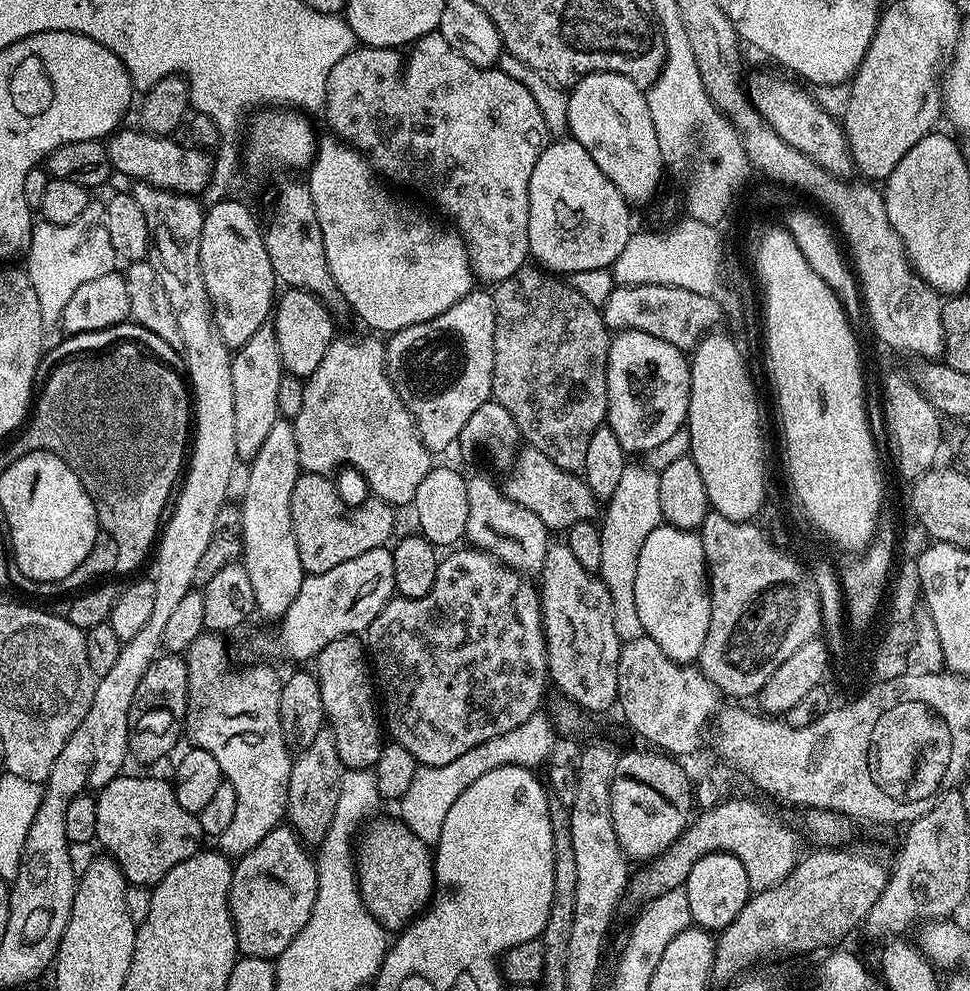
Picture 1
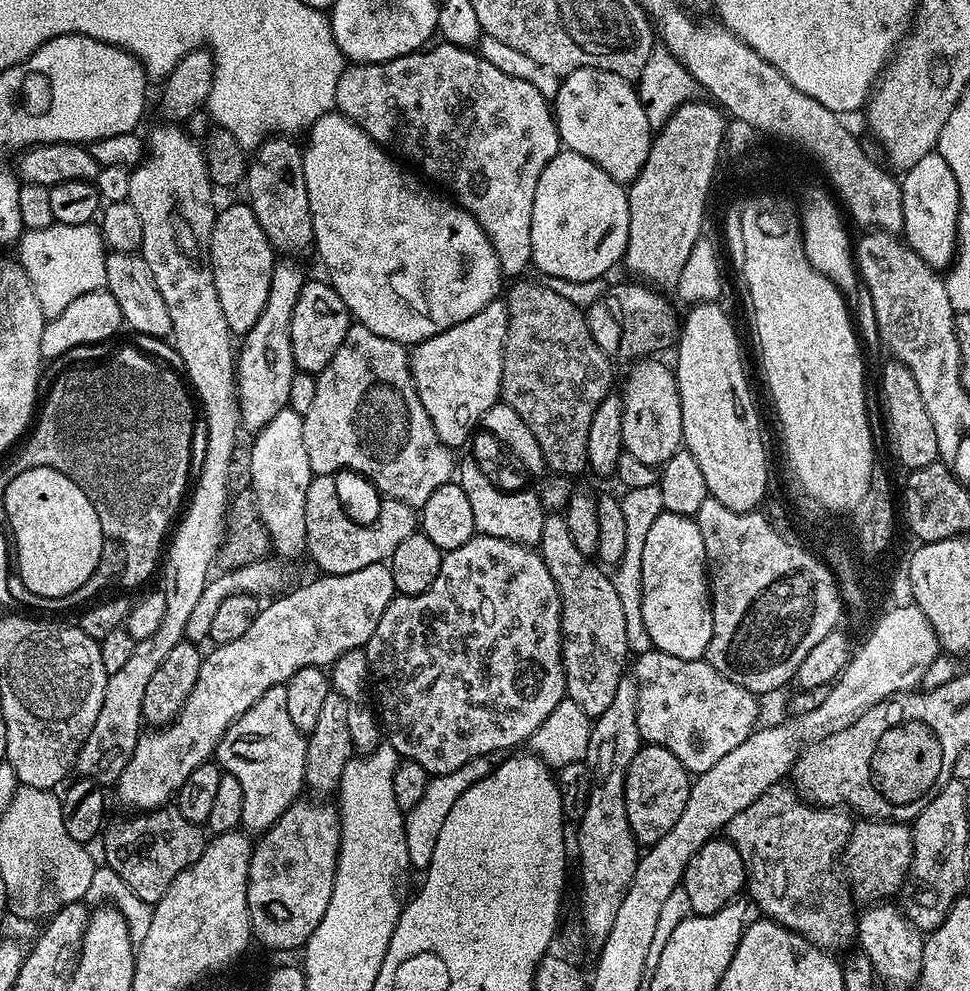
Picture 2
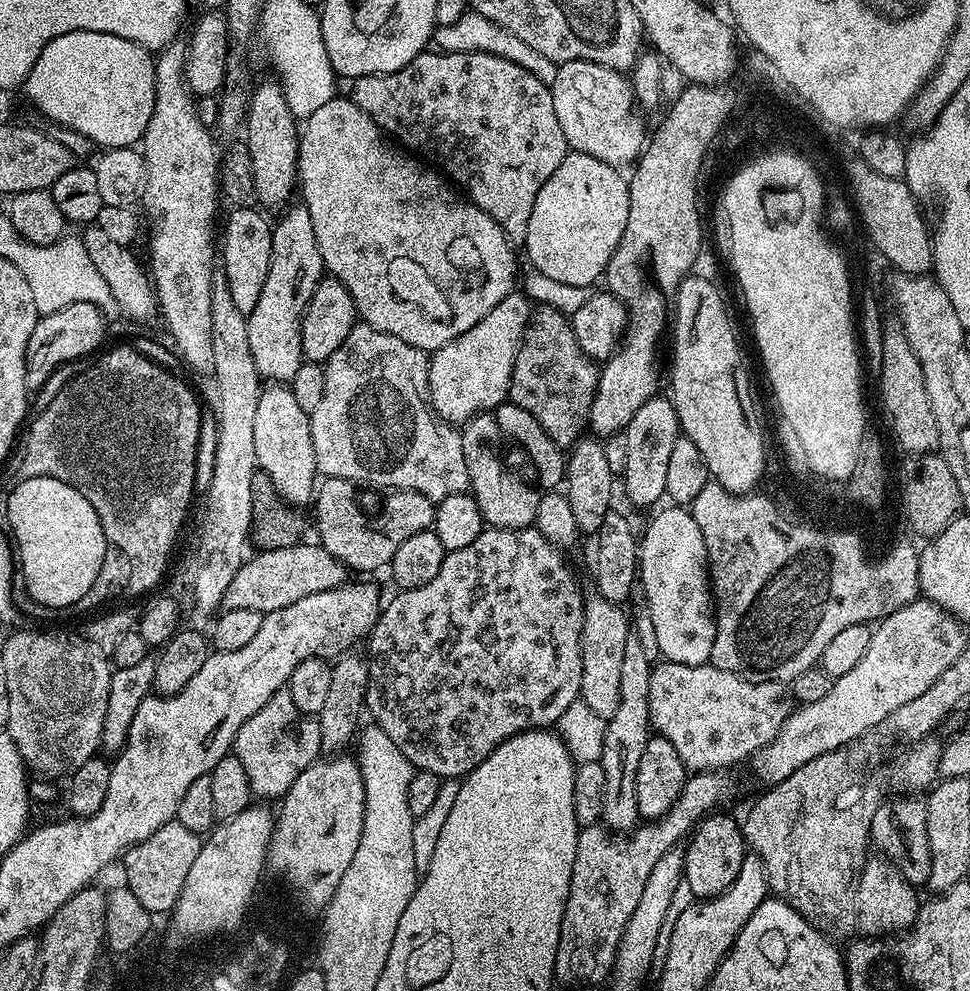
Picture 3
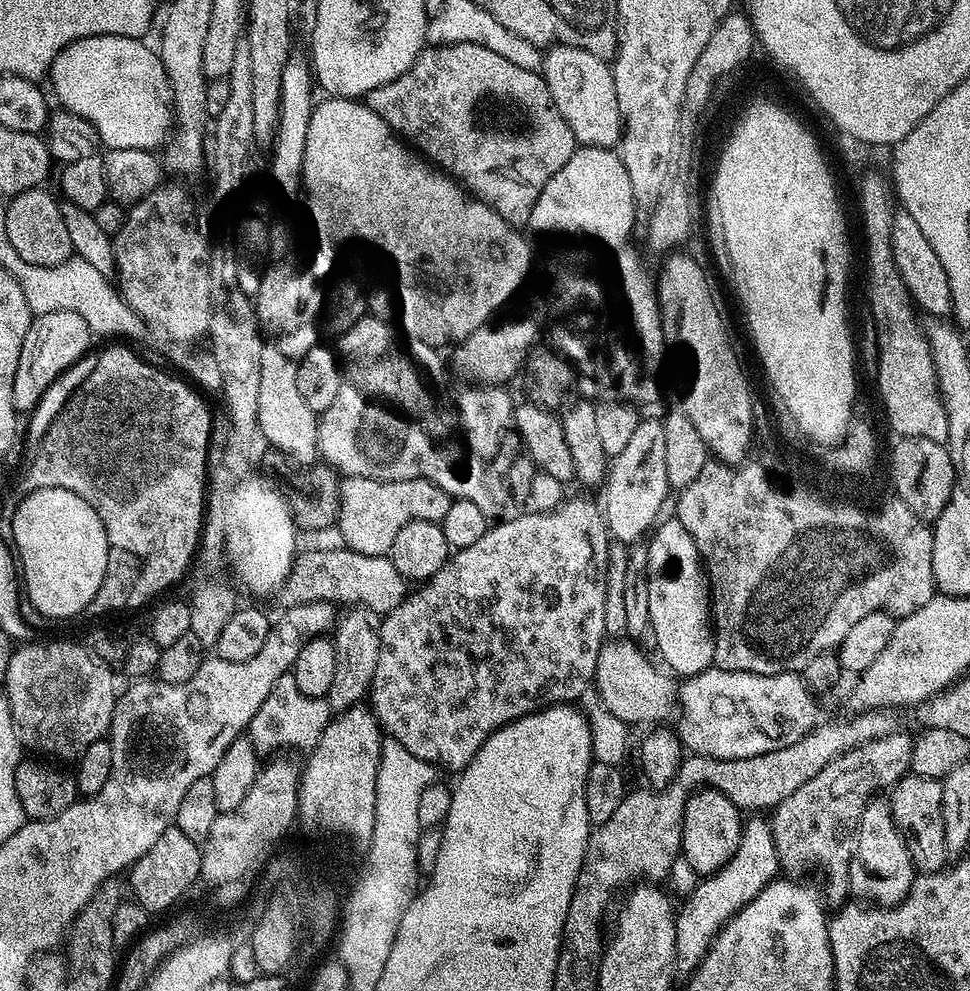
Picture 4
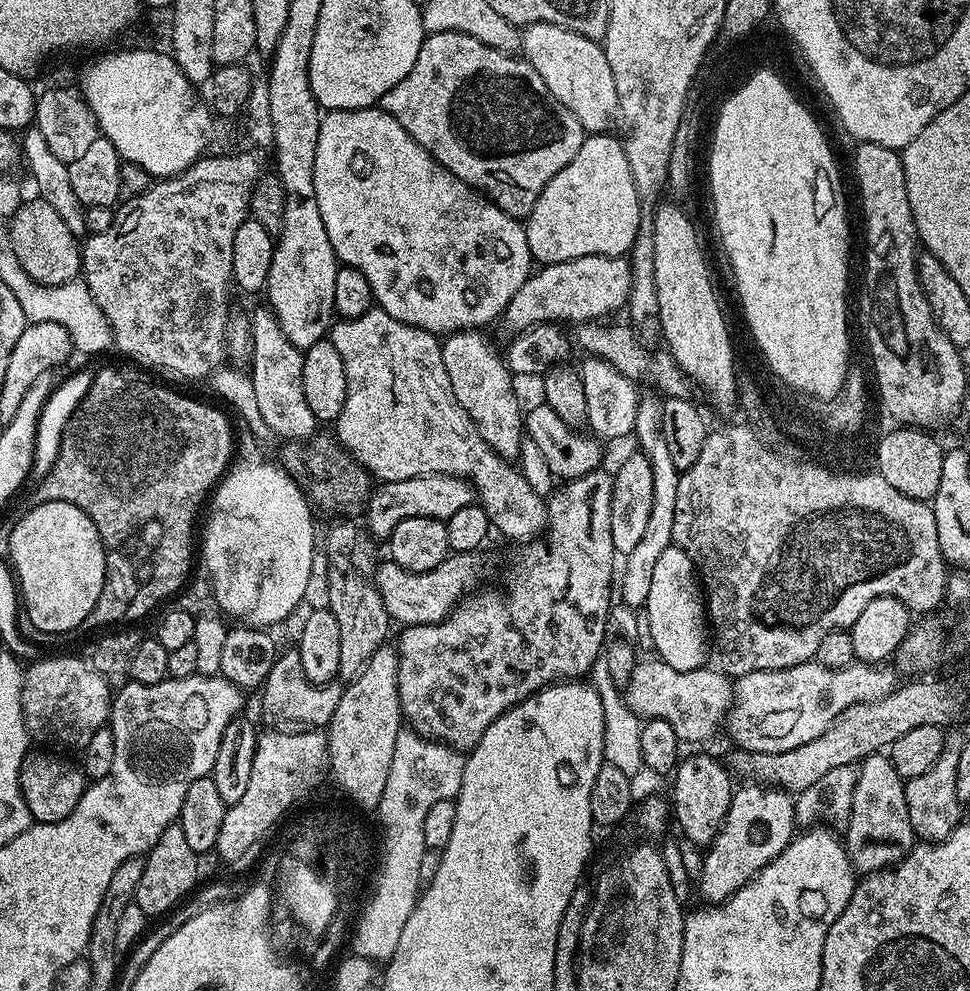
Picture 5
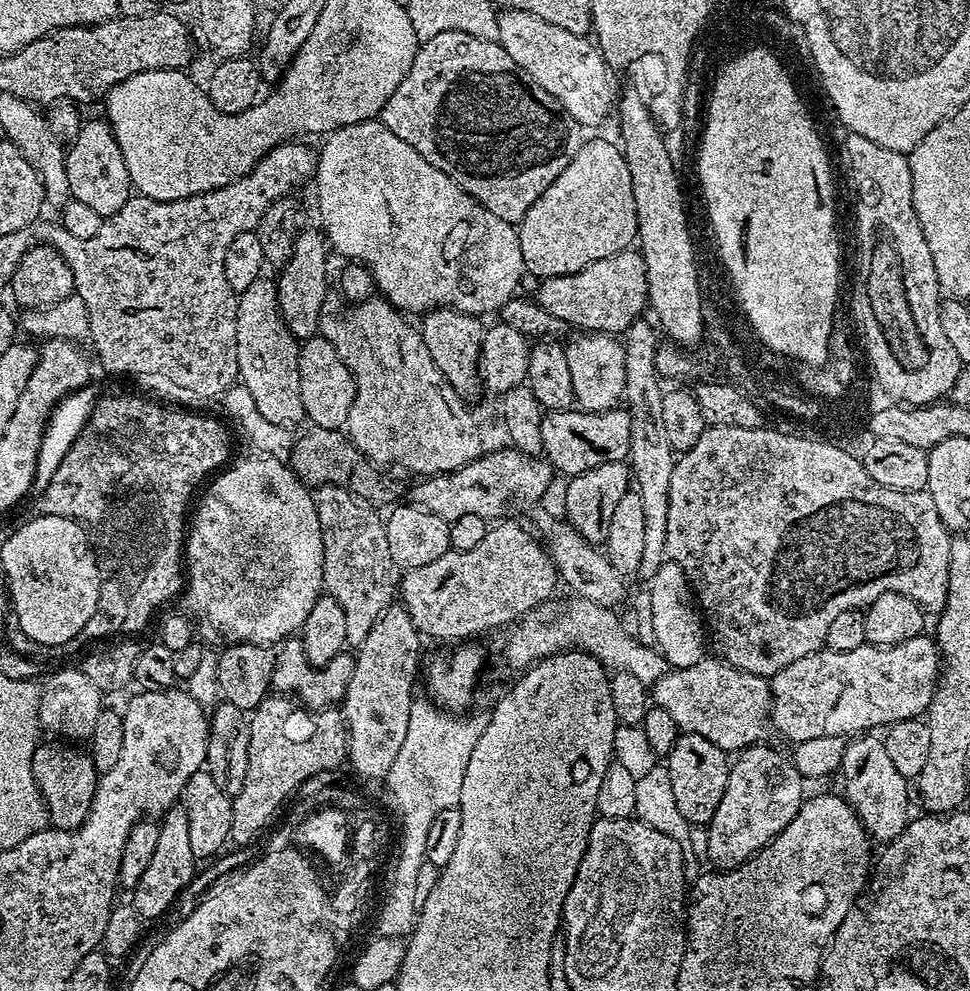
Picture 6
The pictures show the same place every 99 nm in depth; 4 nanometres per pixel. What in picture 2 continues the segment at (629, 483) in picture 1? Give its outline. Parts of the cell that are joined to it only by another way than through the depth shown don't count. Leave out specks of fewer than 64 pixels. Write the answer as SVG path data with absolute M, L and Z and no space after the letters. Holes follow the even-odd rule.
M659 485L640 486L626 493L619 501L626 522L624 554L615 566L612 574L612 585L621 599L623 614L626 619L626 640L629 653L640 655L653 649L652 639L646 631L642 620L642 553L646 542L647 531L654 524L654 519L663 511L662 496Z

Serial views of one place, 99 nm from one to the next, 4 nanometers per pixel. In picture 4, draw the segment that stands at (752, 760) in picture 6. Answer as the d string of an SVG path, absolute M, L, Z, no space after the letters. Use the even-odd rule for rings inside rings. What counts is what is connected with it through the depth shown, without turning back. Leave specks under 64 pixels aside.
M752 814L743 821L744 829L738 842L738 850L714 874L703 877L688 896L683 897L676 914L676 967L677 973L691 974L699 968L708 948L724 929L730 917L738 914L762 894L767 884L777 879L781 871L778 850L774 846L771 823L760 814Z

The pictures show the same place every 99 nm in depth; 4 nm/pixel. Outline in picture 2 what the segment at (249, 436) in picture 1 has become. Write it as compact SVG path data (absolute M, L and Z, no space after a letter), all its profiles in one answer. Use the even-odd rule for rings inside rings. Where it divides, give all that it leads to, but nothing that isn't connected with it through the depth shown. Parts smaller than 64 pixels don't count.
M280 258L273 263L270 278L270 294L266 294L266 306L250 331L243 333L244 345L239 345L236 362L236 399L240 401L240 428L255 434L263 430L266 422L288 407L290 378L294 378L297 366L290 346L290 318L294 314L294 302L302 290L306 273L292 258Z

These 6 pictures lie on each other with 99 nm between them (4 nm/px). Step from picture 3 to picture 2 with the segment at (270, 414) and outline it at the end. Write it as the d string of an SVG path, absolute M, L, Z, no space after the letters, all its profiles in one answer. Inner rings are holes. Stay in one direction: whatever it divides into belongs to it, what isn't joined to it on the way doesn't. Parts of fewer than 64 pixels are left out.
M286 407L262 431L255 433L252 453L248 456L248 472L252 475L250 491L256 499L256 514L266 526L272 540L271 551L280 556L301 556L306 552L306 486L312 481L310 457L302 442L304 418Z

